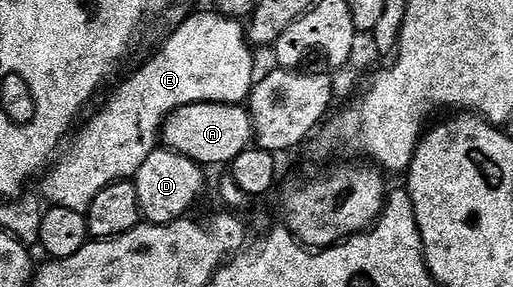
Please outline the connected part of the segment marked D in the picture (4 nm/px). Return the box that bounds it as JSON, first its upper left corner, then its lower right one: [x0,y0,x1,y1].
[133,148,204,226]

